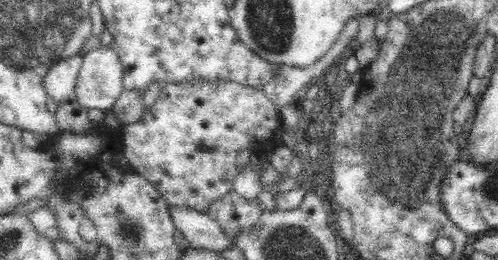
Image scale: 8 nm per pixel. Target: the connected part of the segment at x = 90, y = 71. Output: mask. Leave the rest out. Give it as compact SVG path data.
M96 46L83 55L83 63L76 76L74 89L81 109L111 109L124 88L122 64L115 49Z

